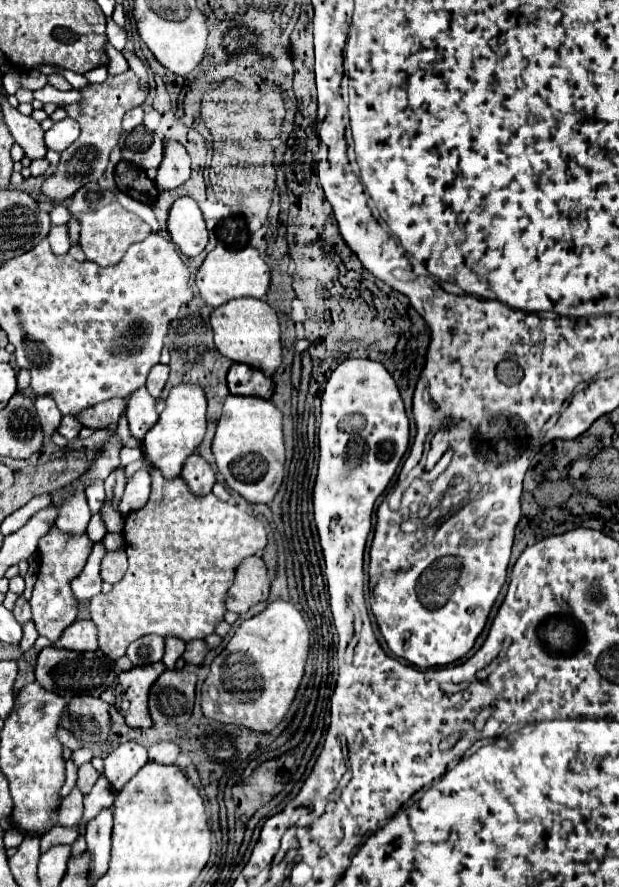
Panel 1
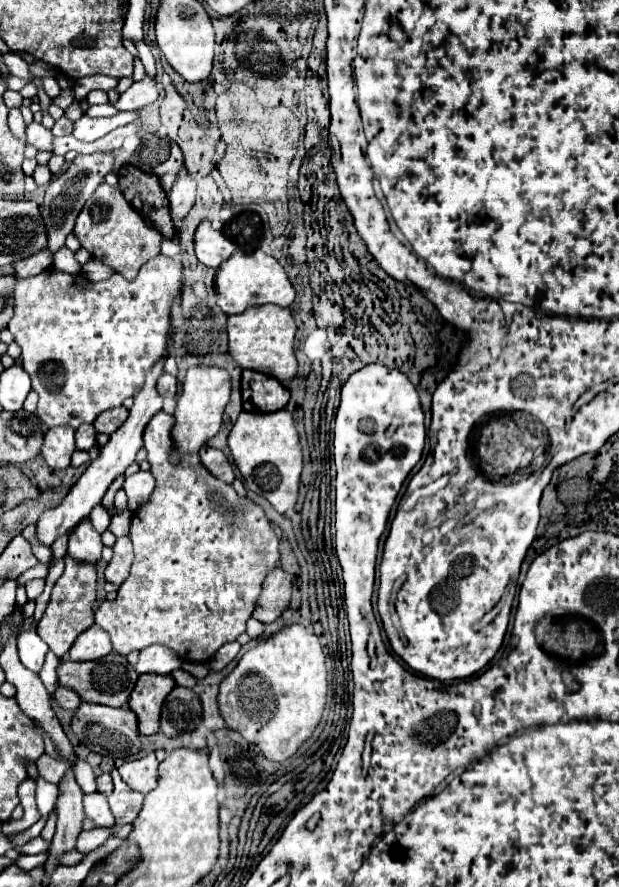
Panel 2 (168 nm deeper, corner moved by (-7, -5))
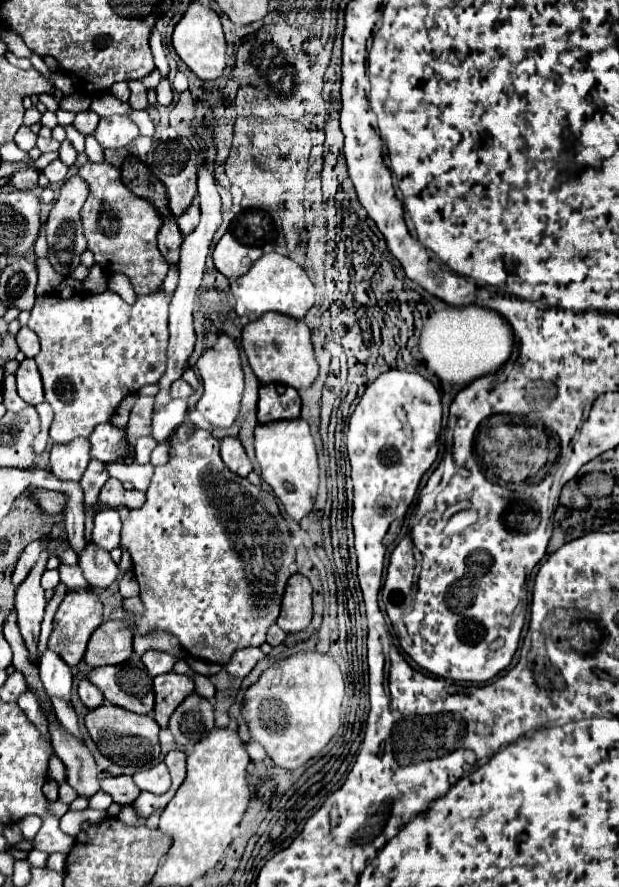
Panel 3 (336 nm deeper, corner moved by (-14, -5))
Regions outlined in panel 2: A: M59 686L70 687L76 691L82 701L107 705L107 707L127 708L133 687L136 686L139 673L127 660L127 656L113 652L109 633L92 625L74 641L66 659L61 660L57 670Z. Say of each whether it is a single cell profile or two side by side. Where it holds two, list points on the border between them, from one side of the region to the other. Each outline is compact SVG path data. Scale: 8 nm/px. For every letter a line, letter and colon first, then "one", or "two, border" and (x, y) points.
A: two, border (112, 652), (96, 660), (75, 661), (66, 659)

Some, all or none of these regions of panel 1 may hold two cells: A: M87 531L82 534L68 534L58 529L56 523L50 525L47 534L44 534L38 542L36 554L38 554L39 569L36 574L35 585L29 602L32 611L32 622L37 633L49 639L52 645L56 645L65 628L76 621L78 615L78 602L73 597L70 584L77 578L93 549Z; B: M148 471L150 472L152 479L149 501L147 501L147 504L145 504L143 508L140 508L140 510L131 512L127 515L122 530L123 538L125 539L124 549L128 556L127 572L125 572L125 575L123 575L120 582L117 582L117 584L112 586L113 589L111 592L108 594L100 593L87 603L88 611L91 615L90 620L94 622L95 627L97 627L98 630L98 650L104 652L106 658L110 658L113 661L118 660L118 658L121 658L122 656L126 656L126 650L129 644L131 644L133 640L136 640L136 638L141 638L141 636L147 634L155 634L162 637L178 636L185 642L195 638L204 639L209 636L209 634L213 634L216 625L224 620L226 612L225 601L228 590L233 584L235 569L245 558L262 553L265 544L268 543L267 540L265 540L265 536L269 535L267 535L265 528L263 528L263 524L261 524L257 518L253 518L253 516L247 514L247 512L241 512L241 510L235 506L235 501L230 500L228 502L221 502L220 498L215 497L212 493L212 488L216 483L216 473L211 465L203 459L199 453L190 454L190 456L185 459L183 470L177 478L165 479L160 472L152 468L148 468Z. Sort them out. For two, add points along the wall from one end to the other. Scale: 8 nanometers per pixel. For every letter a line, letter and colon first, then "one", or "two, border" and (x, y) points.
A: one
B: two, border (180, 475), (186, 485), (196, 495), (211, 493)

